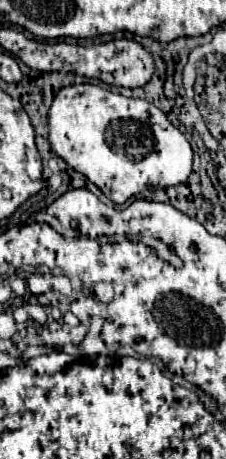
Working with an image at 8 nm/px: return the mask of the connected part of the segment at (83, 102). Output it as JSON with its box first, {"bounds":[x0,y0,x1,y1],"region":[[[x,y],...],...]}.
{"bounds":[48,84,192,204],"region":[[[74,84],[62,88],[48,110],[50,120],[50,144],[52,150],[76,172],[84,174],[90,182],[94,182],[114,204],[124,204],[130,196],[136,196],[144,190],[168,188],[182,184],[192,172],[192,146],[186,136],[166,118],[162,110],[154,104],[128,98],[122,94],[114,94],[94,84]]]}

